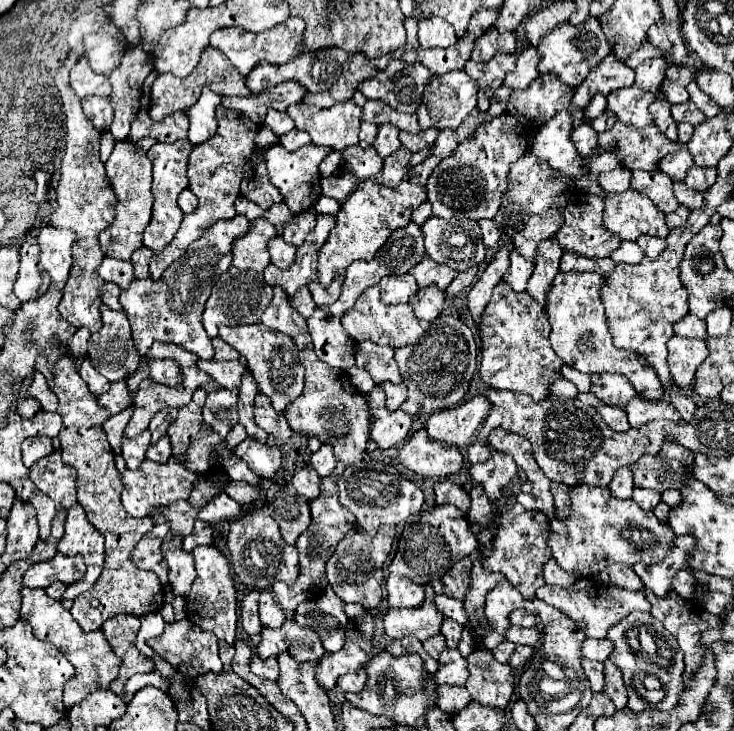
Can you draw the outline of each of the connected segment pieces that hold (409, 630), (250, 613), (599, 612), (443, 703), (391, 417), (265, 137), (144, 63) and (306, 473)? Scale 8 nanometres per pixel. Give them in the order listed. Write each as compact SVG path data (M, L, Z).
M426 586L426 600L418 608L388 608L384 614L384 632L390 638L414 636L420 642L440 632L444 616L436 610L434 590Z
M252 590L244 596L244 600L240 604L240 620L248 634L258 634L262 630L262 624L258 618L258 596L260 596L260 592Z
M542 586L536 590L536 596L542 598L544 602L552 604L554 608L558 608L560 612L564 612L566 616L570 616L578 626L582 626L584 634L588 638L604 638L608 628L618 624L618 620L622 620L624 616L628 616L632 610L650 610L650 602L644 596L644 590L622 590L622 588L590 588L590 590L578 590L578 592L568 592L564 588L554 588L554 586Z
M440 684L436 686L436 704L444 710L444 712L458 712L458 708L466 706L472 696L464 686L446 686Z
M376 386L368 394L368 406L370 406L370 412L374 414L370 438L378 444L378 448L382 448L382 450L392 448L408 436L410 426L412 426L410 416L404 410L390 412L386 408L386 396L380 386Z
M262 126L260 128L260 132L258 132L258 136L256 136L256 146L258 148L270 148L270 146L274 146L274 144L278 144L280 142L280 138L278 138L278 134L274 134L270 128L266 128L266 126Z
M132 46L126 50L122 64L110 72L112 84L112 108L114 108L114 122L110 132L116 140L126 140L130 132L130 122L138 114L140 96L142 96L142 82L154 70L152 54L144 52L140 46Z
M312 468L298 470L292 478L292 484L298 490L298 494L306 500L314 500L320 494L320 476Z

